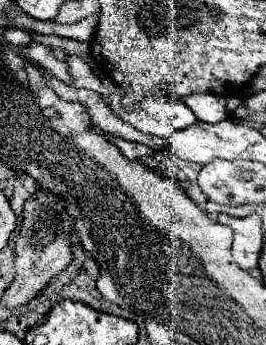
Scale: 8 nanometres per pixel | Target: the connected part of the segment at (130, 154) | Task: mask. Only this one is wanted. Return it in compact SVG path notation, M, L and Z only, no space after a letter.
M108 137L108 139L114 141L114 145L120 149L120 153L124 157L128 157L128 159L142 159L148 153L152 153L152 149L146 147L146 145L142 145L142 143L132 143L132 141L126 141L126 139L120 139L120 137Z

